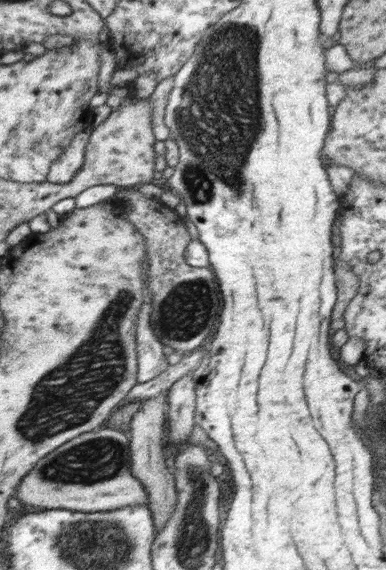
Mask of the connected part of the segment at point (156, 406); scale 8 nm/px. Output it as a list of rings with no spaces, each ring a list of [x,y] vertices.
[[[168,389],[155,399],[146,399],[142,402],[141,409],[133,416],[130,423],[130,456],[132,474],[144,485],[149,494],[149,509],[154,518],[154,529],[156,534],[161,534],[161,530],[167,526],[167,522],[175,512],[177,504],[177,491],[175,489],[175,478],[168,467],[165,466],[165,456],[163,455],[165,437],[165,425],[167,424],[168,405],[166,397]]]

